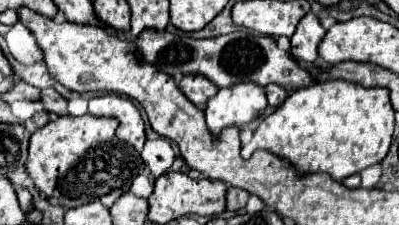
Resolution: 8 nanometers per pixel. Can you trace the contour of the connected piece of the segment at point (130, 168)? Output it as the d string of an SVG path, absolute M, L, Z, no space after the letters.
M58 116L56 120L48 122L44 128L36 130L30 136L30 146L28 146L28 160L26 160L26 170L30 178L34 180L34 186L50 200L56 200L64 208L76 208L82 204L88 204L92 200L100 200L106 208L110 208L122 194L130 190L132 180L136 174L142 170L144 162L140 154L136 152L134 146L122 142L116 138L116 128L118 120L112 116Z

